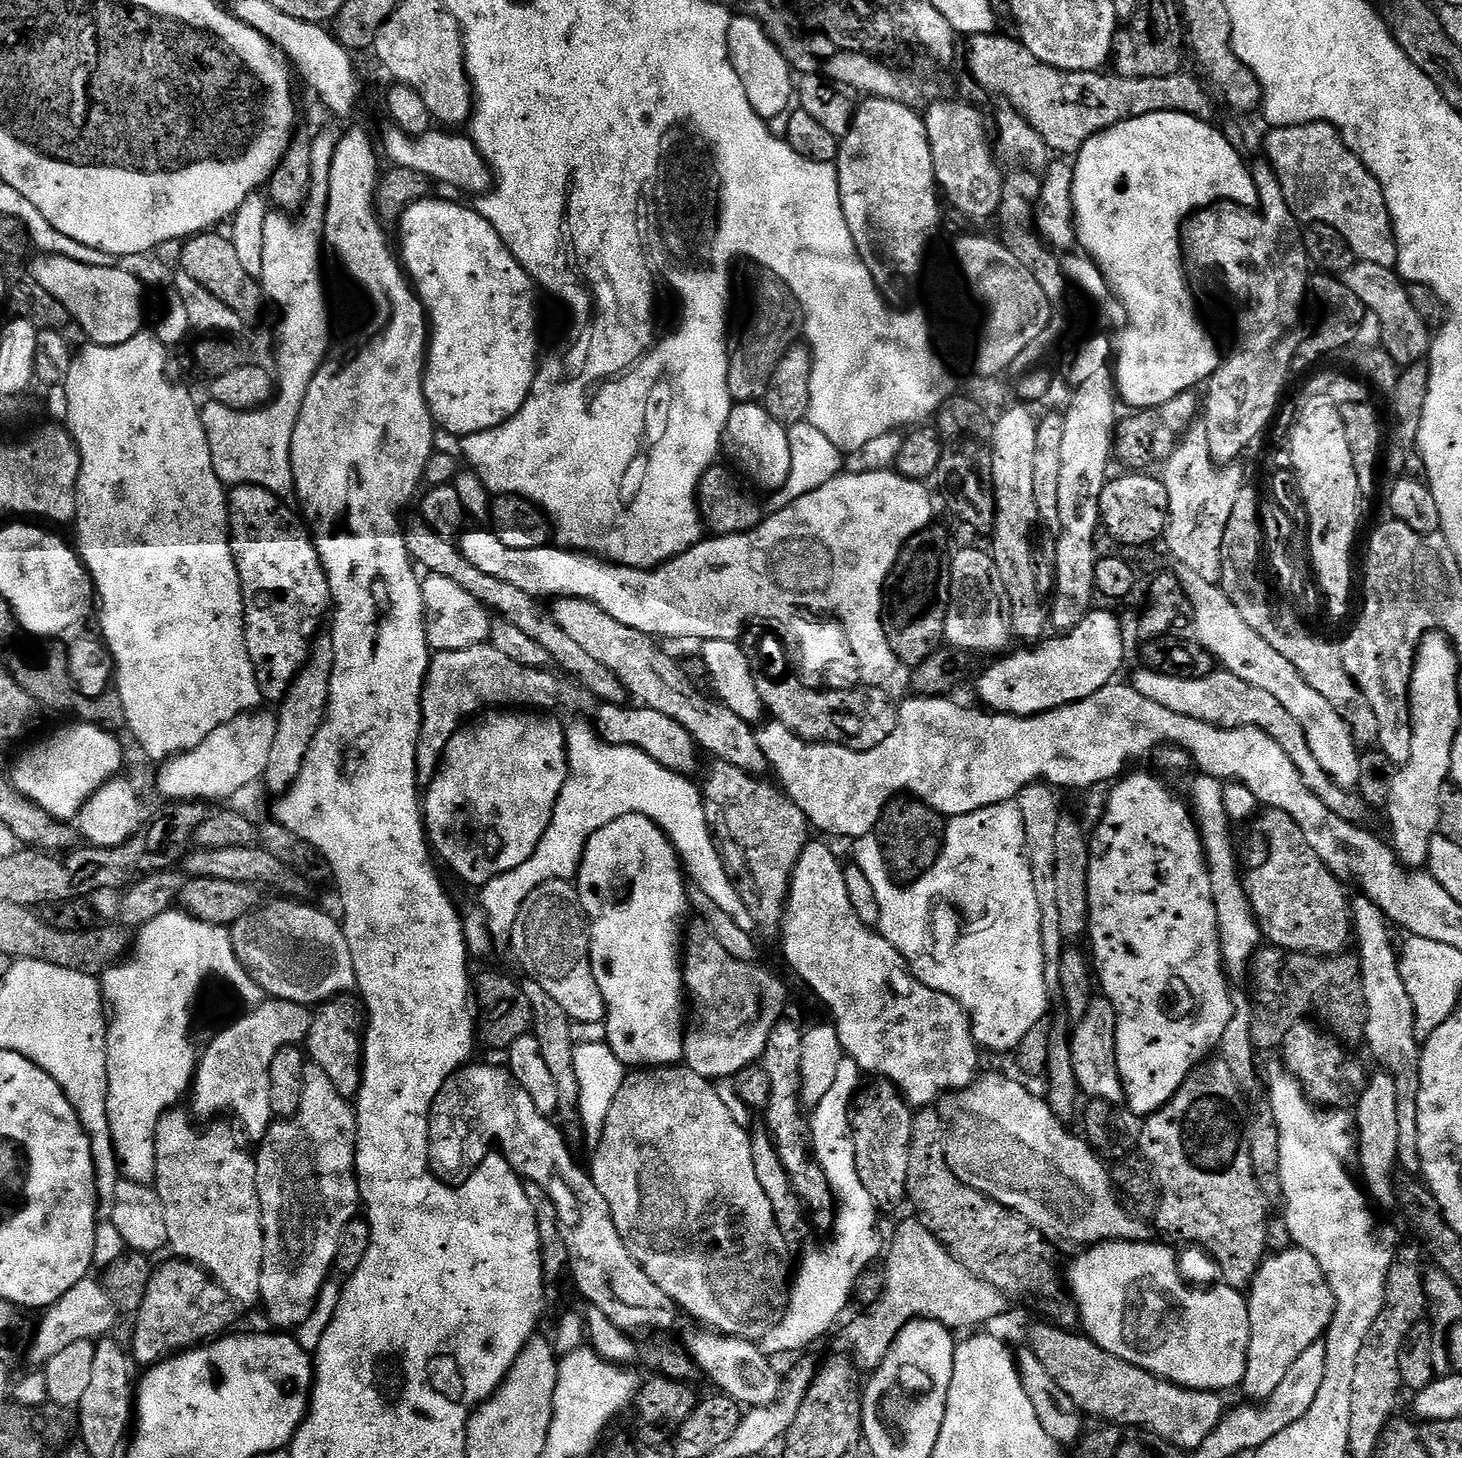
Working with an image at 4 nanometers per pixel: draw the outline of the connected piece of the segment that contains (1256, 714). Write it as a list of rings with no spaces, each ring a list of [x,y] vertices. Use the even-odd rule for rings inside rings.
[[[1143,666],[1137,667],[1137,672],[1130,677],[1130,683],[1142,698],[1150,698],[1150,702],[1158,702],[1158,706],[1166,706],[1166,710],[1174,710],[1174,714],[1182,714],[1186,718],[1198,718],[1207,724],[1214,724],[1217,728],[1257,728],[1278,744],[1290,758],[1302,778],[1302,782],[1334,814],[1344,820],[1353,822],[1363,821],[1365,801],[1359,795],[1349,794],[1339,788],[1336,783],[1318,766],[1314,754],[1310,751],[1310,744],[1306,742],[1304,731],[1290,714],[1286,714],[1284,707],[1258,686],[1250,686],[1250,682],[1242,682],[1234,674],[1217,670],[1206,678],[1174,678],[1170,674],[1158,674],[1154,670]]]

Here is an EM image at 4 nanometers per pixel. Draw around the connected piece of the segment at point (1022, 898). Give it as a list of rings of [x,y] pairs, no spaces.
[[[1015,803],[995,804],[970,814],[953,816],[944,829],[944,848],[926,876],[907,886],[894,881],[875,835],[855,841],[854,863],[874,885],[880,907],[878,931],[899,950],[917,980],[954,998],[972,1017],[972,1034],[981,1049],[1011,1053],[1045,1019],[1050,993],[1042,954],[1042,914],[1034,895],[1028,858],[1024,855],[1022,814]]]

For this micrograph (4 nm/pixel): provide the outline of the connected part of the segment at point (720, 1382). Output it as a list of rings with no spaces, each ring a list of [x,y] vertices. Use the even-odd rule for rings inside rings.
[[[715,1330],[700,1331],[704,1332],[692,1332],[686,1339],[688,1354],[701,1373],[705,1377],[708,1375],[720,1387],[717,1389],[723,1395],[748,1408],[765,1408],[781,1399],[782,1376],[772,1369],[768,1361],[771,1359],[753,1341],[739,1340],[736,1336],[726,1336]]]

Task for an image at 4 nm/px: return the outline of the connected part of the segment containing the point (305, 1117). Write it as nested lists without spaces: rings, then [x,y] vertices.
[[[309,1063],[304,1070],[304,1085],[302,1086],[302,1102],[298,1110],[287,1118],[277,1119],[268,1127],[268,1133],[259,1141],[255,1149],[254,1159],[256,1162],[256,1189],[260,1199],[260,1221],[264,1231],[264,1253],[262,1254],[262,1274],[260,1275],[260,1304],[268,1315],[268,1320],[276,1330],[295,1330],[300,1327],[306,1318],[310,1318],[310,1310],[314,1310],[318,1294],[322,1286],[333,1275],[338,1254],[338,1242],[342,1242],[342,1230],[351,1220],[357,1219],[361,1211],[360,1187],[356,1181],[356,1113],[353,1105],[338,1090],[334,1090],[334,1082],[316,1064]]]

